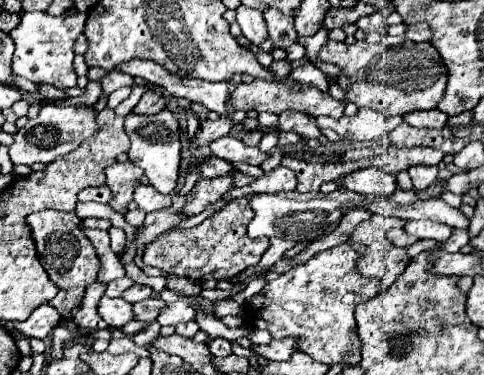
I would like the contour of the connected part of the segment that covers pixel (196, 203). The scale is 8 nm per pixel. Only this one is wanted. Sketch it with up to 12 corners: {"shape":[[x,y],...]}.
{"shape":[[231,176],[197,180],[181,208],[195,216],[233,188]]}

